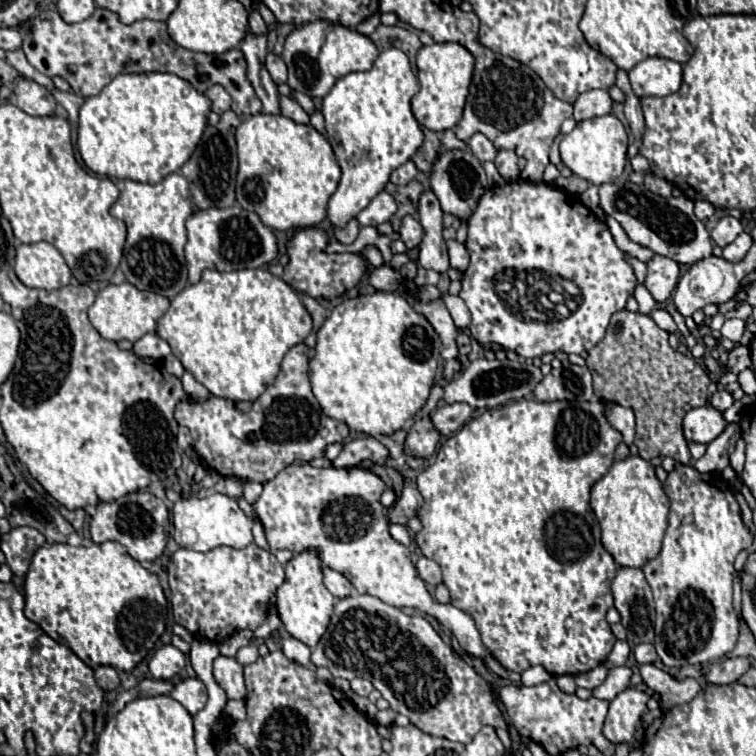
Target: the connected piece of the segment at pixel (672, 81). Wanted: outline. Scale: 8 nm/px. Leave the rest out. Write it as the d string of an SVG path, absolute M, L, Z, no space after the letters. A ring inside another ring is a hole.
M645 58L631 68L629 80L633 92L643 96L669 96L681 86L681 64L667 58Z

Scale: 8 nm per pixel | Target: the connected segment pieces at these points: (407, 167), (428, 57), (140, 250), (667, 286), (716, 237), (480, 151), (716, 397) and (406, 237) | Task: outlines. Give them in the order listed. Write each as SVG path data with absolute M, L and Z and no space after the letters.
M409 160L407 164L403 164L403 166L399 166L397 170L393 170L391 182L397 184L397 186L407 186L415 176L417 176L417 168L415 168L415 164Z
M457 42L421 46L417 54L417 70L419 70L417 76L419 76L421 90L411 100L413 114L421 126L435 132L443 132L443 130L453 128L459 122L463 114L465 98L469 94L473 68L475 68L473 54Z
M169 174L157 184L125 180L125 188L109 210L127 226L127 242L121 258L125 280L139 290L151 290L165 298L175 298L187 286L187 266L183 248L187 242L185 220L193 214L189 182L181 174Z
M655 256L647 262L645 288L657 302L665 302L679 282L679 264L667 256Z
M723 216L723 218L719 218L719 222L715 224L715 228L713 228L713 232L711 232L711 238L713 238L713 242L717 244L717 246L727 246L729 242L733 242L741 232L743 232L745 228L743 228L743 224L741 224L741 220L737 220L737 218L733 218L733 216Z
M473 134L471 140L469 140L469 148L471 148L471 152L473 152L481 162L493 160L493 158L497 156L495 146L491 144L491 140L489 140L485 134Z
M723 390L723 392L715 392L713 394L713 400L711 400L711 404L717 408L717 410L727 410L727 408L731 408L733 406L733 396L727 392L727 390Z
M405 216L403 218L403 224L401 224L401 240L405 242L405 246L411 250L411 248L417 248L423 240L423 228L421 224L413 218L413 216Z

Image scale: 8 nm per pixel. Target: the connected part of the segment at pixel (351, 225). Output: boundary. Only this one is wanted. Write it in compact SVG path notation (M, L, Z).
M351 218L351 222L347 222L345 228L335 228L333 234L341 244L351 244L351 242L355 242L355 238L359 234L359 224L355 218Z

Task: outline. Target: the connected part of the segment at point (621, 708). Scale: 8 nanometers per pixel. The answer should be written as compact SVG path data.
M633 686L619 692L609 702L609 712L603 724L605 738L611 740L613 744L631 742L635 728L641 720L641 714L647 710L647 700L649 700L649 694Z

